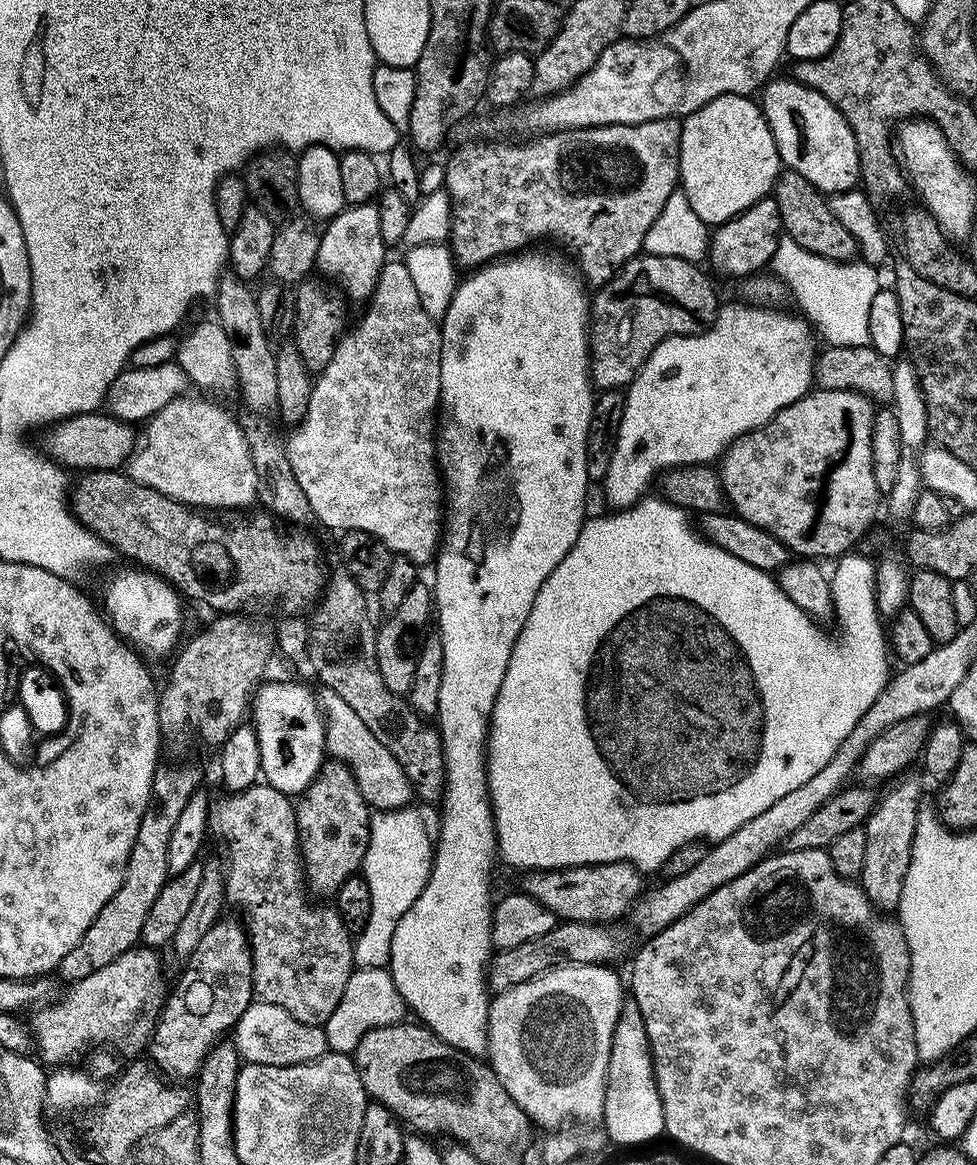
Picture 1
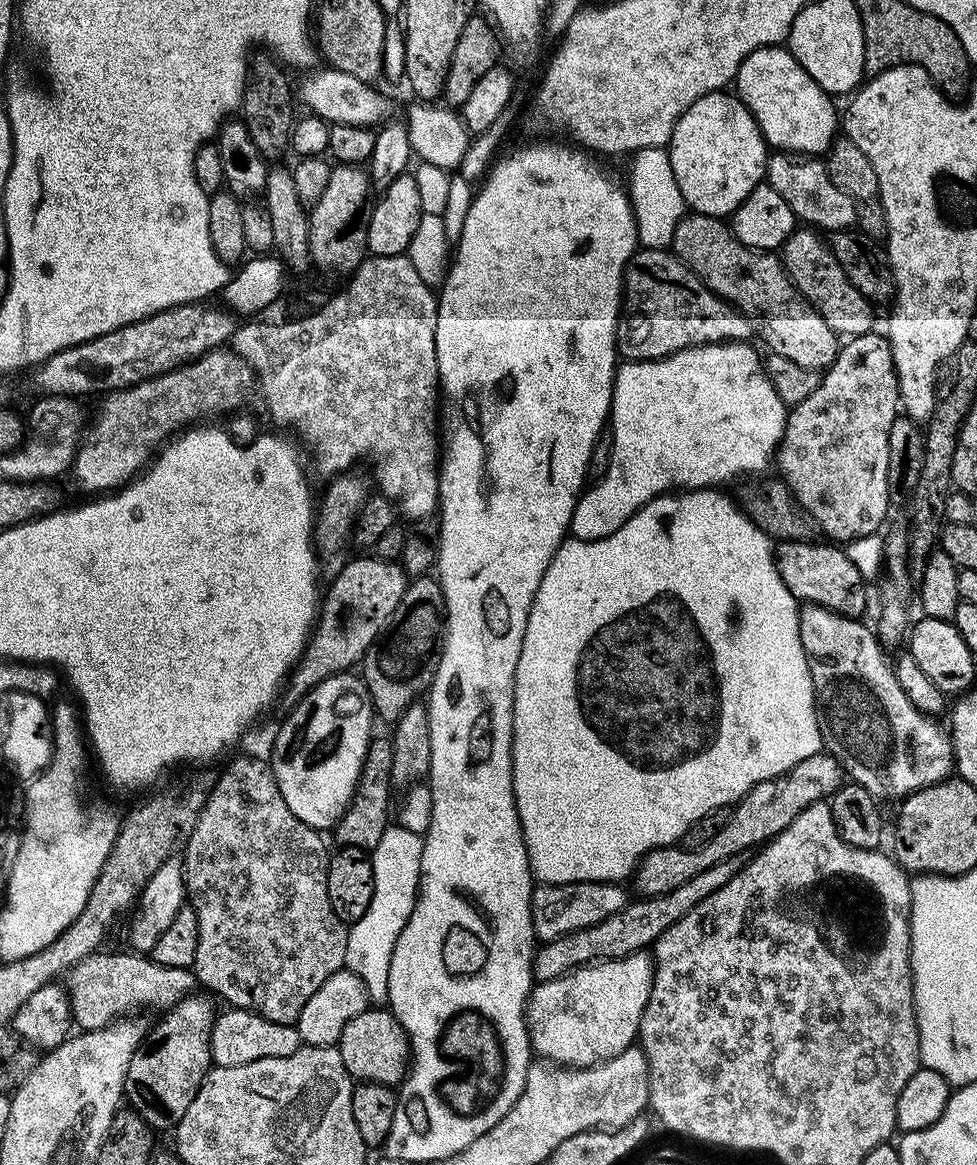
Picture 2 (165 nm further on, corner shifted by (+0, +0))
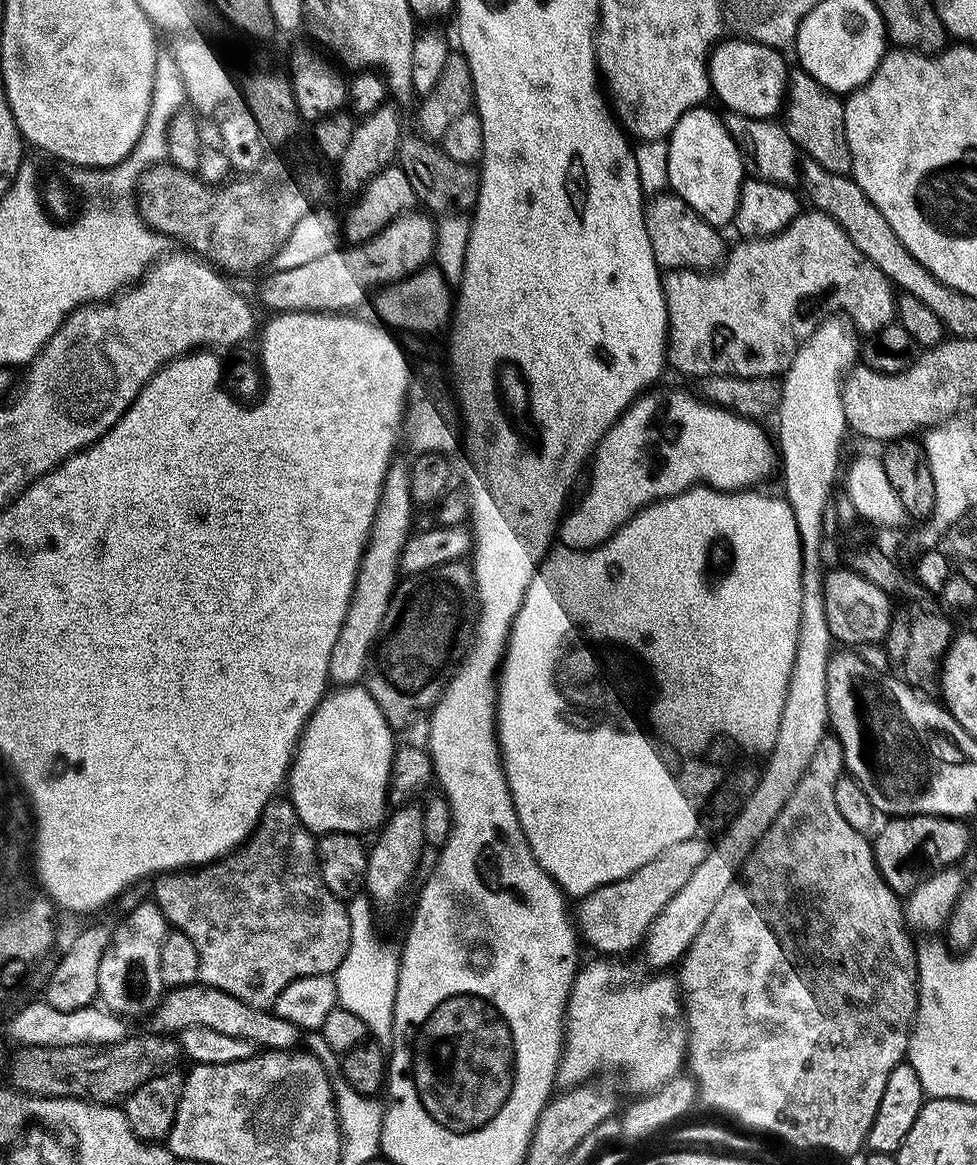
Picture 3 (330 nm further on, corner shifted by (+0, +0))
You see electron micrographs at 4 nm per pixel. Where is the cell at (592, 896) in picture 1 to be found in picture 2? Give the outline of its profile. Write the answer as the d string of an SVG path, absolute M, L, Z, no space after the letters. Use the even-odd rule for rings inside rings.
M819 752L803 759L783 776L756 783L747 795L740 798L729 813L722 830L706 846L689 849L676 844L661 845L641 856L634 869L634 881L636 880L636 888L640 891L637 893L644 898L662 896L694 878L694 874L702 874L720 861L740 856L752 847L755 849L775 839L806 806L829 799L843 784L844 770L827 752Z

